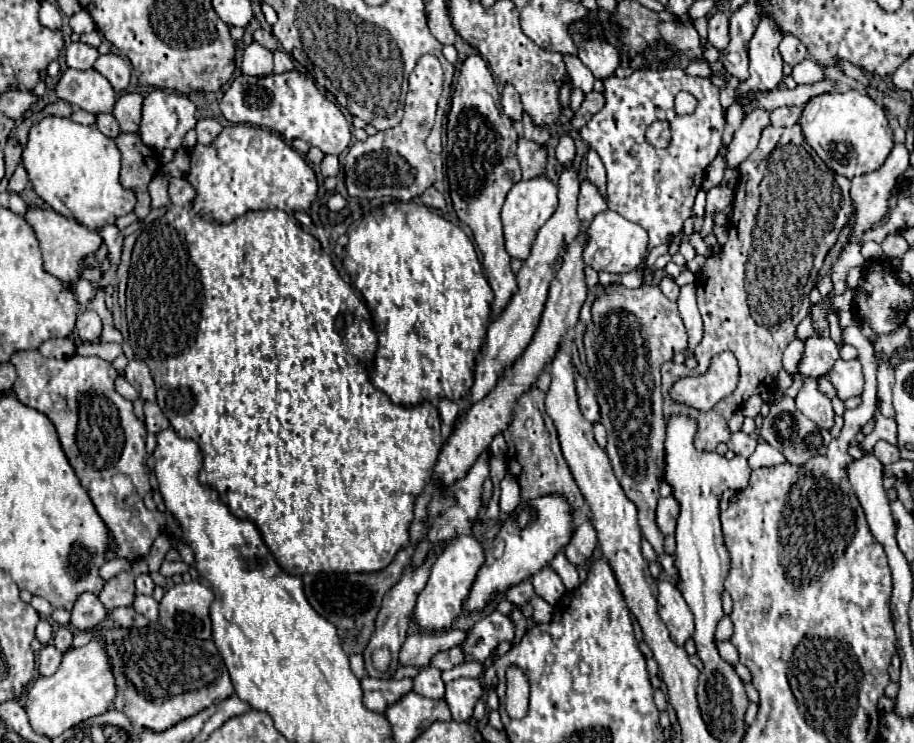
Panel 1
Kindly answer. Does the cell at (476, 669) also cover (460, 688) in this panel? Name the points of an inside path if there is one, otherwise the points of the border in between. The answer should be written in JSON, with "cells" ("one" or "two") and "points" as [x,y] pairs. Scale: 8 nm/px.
{"cells":"two","points":[[445,684],[450,683],[455,679],[460,679],[463,677],[481,678]]}

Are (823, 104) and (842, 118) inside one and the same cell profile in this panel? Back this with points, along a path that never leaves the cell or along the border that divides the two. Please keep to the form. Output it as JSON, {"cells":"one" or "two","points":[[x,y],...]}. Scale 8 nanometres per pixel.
{"cells":"one","points":[[835,107]]}

